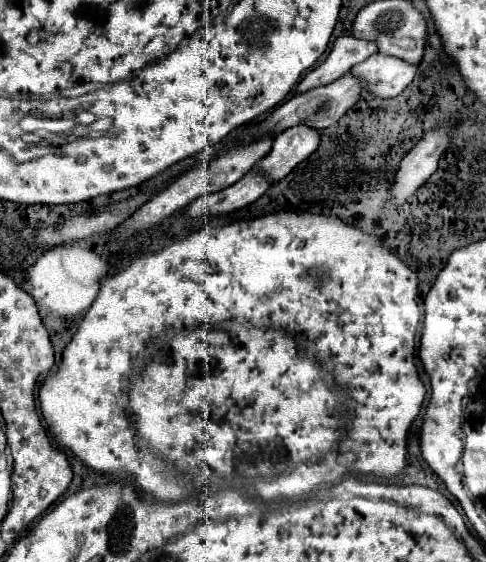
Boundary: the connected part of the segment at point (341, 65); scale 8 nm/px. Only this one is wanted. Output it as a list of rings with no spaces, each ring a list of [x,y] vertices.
[[[340,36],[334,42],[334,48],[330,52],[330,56],[314,70],[310,70],[302,82],[296,86],[296,90],[308,92],[312,88],[318,86],[326,86],[330,82],[336,82],[338,78],[342,78],[344,74],[350,72],[352,66],[360,64],[364,58],[376,54],[376,44],[368,42],[368,40],[358,40],[354,36]]]

